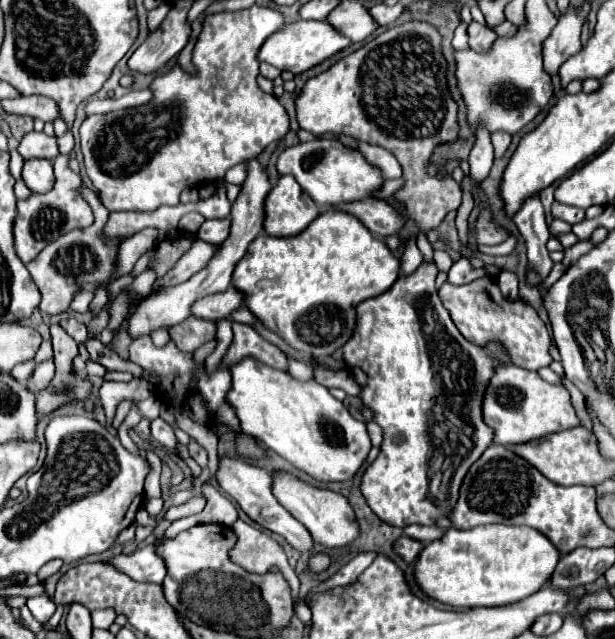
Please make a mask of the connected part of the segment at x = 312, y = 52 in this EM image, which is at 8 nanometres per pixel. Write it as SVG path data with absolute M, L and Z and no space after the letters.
M296 20L292 24L284 24L284 28L276 34L272 34L260 48L258 60L264 60L280 70L290 70L292 74L302 74L310 68L314 68L316 64L324 62L326 58L334 56L336 52L344 50L346 46L350 46L352 42L342 36L336 28L332 28L326 20L322 22L306 22L306 20Z

